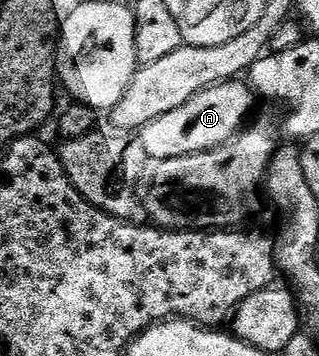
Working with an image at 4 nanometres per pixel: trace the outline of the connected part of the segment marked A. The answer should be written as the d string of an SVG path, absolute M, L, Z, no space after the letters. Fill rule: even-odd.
M238 78L205 89L176 110L148 122L140 131L141 151L145 155L147 152L154 162L161 162L218 148L242 131L254 100L256 96L249 83Z

